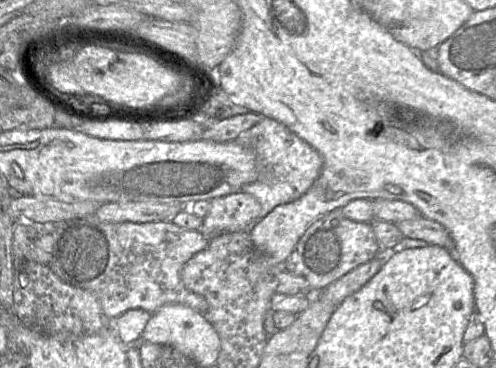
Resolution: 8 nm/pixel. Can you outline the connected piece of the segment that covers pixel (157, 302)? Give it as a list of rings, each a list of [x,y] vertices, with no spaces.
[[[94,214],[38,226],[40,233],[50,232],[55,238],[49,268],[65,283],[94,294],[109,318],[116,319],[130,309],[143,309],[154,314],[168,304],[186,305],[202,314],[207,310],[205,298],[188,290],[181,280],[185,263],[208,246],[210,239],[199,230],[181,228],[169,221],[110,223],[99,220]]]

